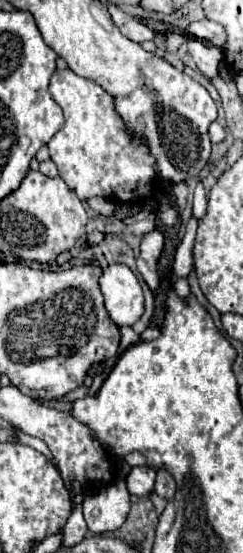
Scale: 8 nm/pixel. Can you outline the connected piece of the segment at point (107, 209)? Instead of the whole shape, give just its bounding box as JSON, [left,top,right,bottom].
[87,197,115,217]

